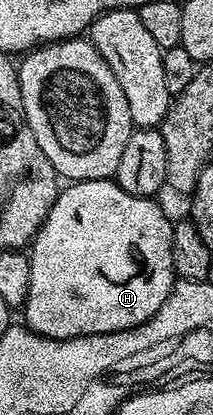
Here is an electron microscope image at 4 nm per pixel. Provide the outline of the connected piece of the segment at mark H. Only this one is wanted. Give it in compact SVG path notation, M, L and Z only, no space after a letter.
M109 178L88 180L87 182L70 182L63 185L58 191L58 198L52 204L44 224L39 228L37 236L28 247L30 275L28 276L28 296L24 307L24 313L26 313L25 325L45 338L68 340L76 336L92 336L93 334L103 334L104 332L131 330L140 324L144 324L144 320L148 320L152 315L157 314L158 310L166 305L168 296L174 287L176 275L172 264L174 222L156 203L157 201L154 198L141 198L124 192L124 188L120 188L117 181Z

